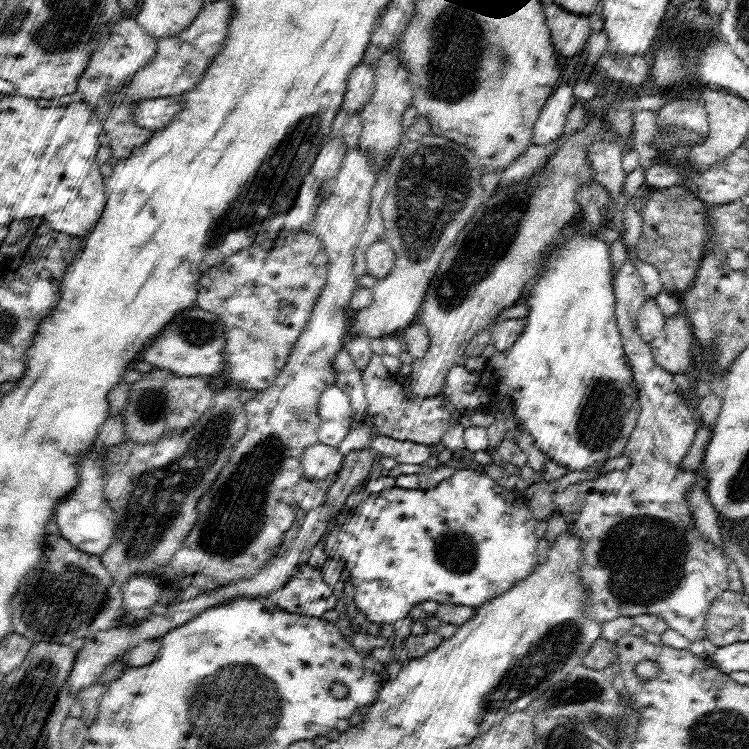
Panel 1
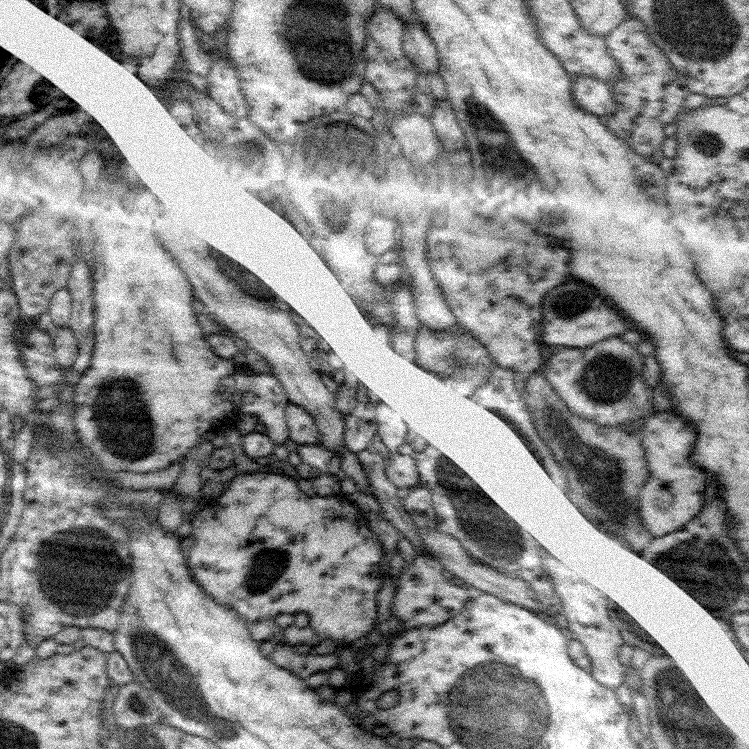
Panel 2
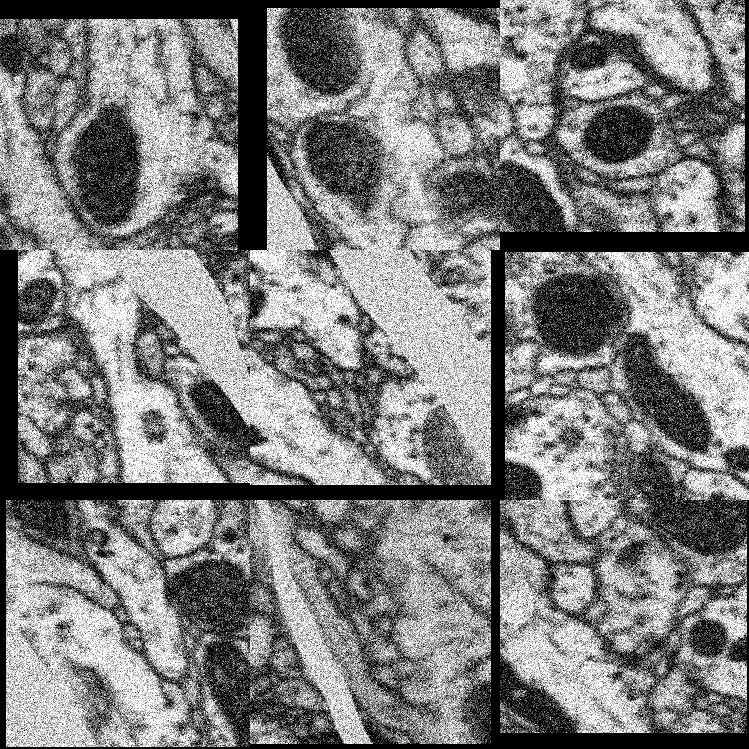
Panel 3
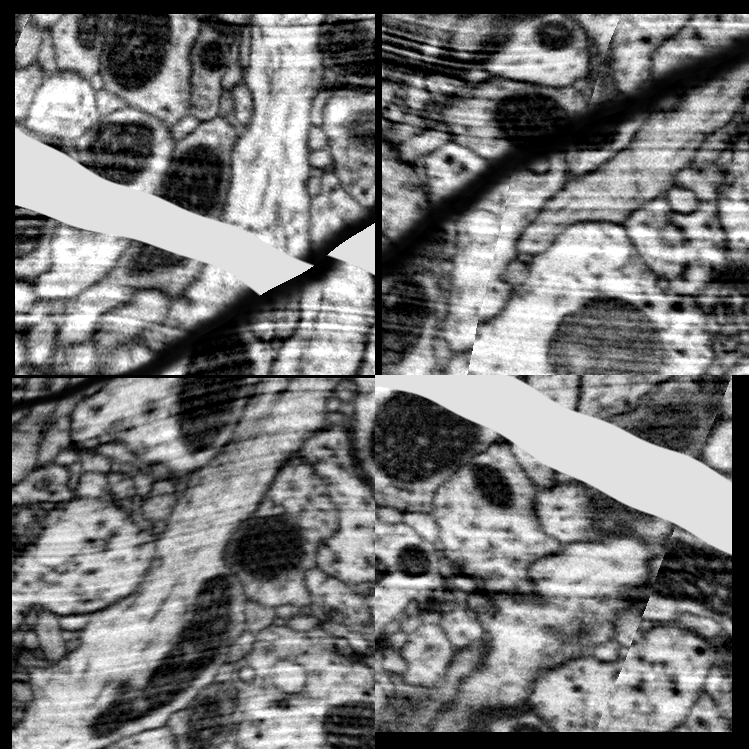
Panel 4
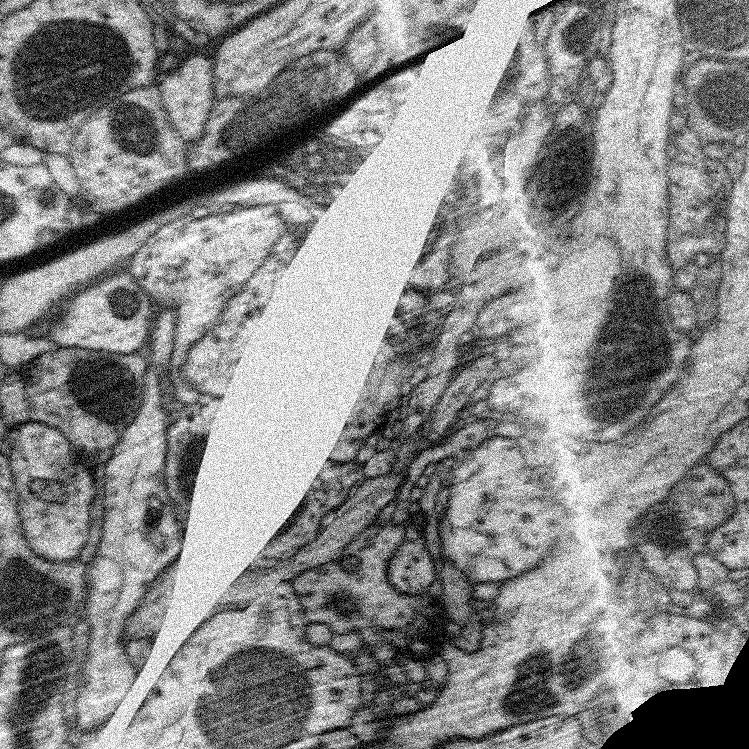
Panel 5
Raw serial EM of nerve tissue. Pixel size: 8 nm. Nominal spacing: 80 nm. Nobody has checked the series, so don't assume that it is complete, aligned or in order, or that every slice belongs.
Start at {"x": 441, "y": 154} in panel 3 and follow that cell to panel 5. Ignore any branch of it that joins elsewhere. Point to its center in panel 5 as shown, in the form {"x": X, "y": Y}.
{"x": 361, "y": 118}

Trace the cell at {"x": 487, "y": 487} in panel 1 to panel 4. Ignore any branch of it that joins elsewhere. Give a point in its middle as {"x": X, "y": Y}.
{"x": 89, "y": 560}

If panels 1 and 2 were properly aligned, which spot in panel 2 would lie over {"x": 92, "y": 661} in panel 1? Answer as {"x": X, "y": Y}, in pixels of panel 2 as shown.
{"x": 631, "y": 674}

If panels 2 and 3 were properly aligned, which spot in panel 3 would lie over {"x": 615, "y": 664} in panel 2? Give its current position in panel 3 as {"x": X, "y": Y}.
{"x": 173, "y": 646}

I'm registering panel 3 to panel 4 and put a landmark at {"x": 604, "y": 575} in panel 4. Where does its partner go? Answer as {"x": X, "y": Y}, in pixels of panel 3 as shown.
{"x": 512, "y": 645}

